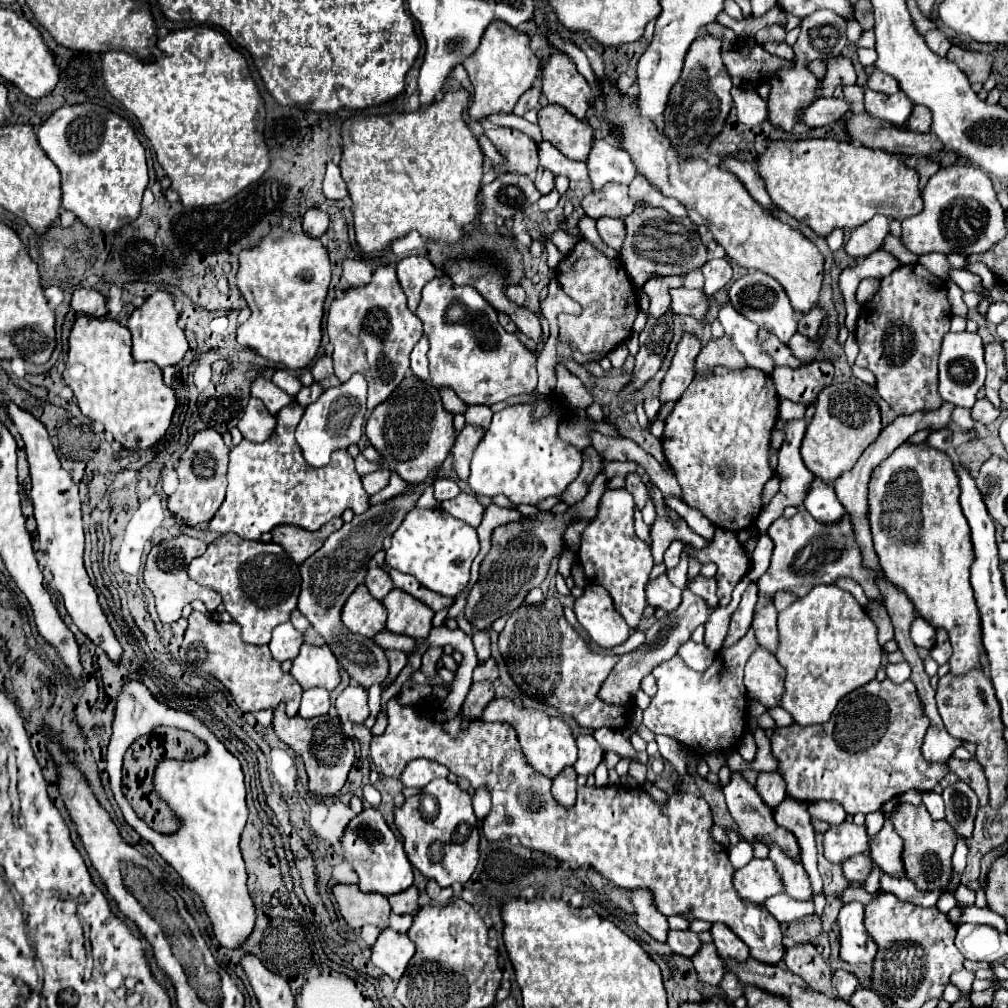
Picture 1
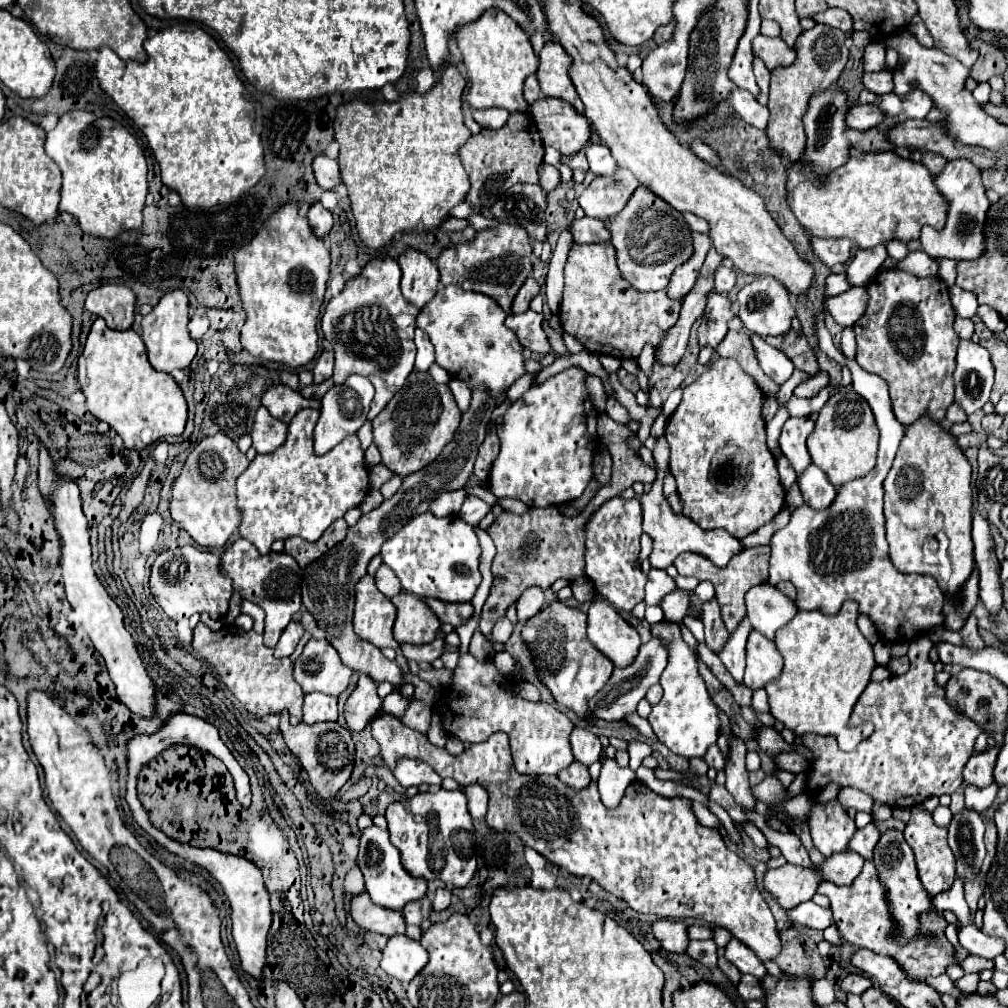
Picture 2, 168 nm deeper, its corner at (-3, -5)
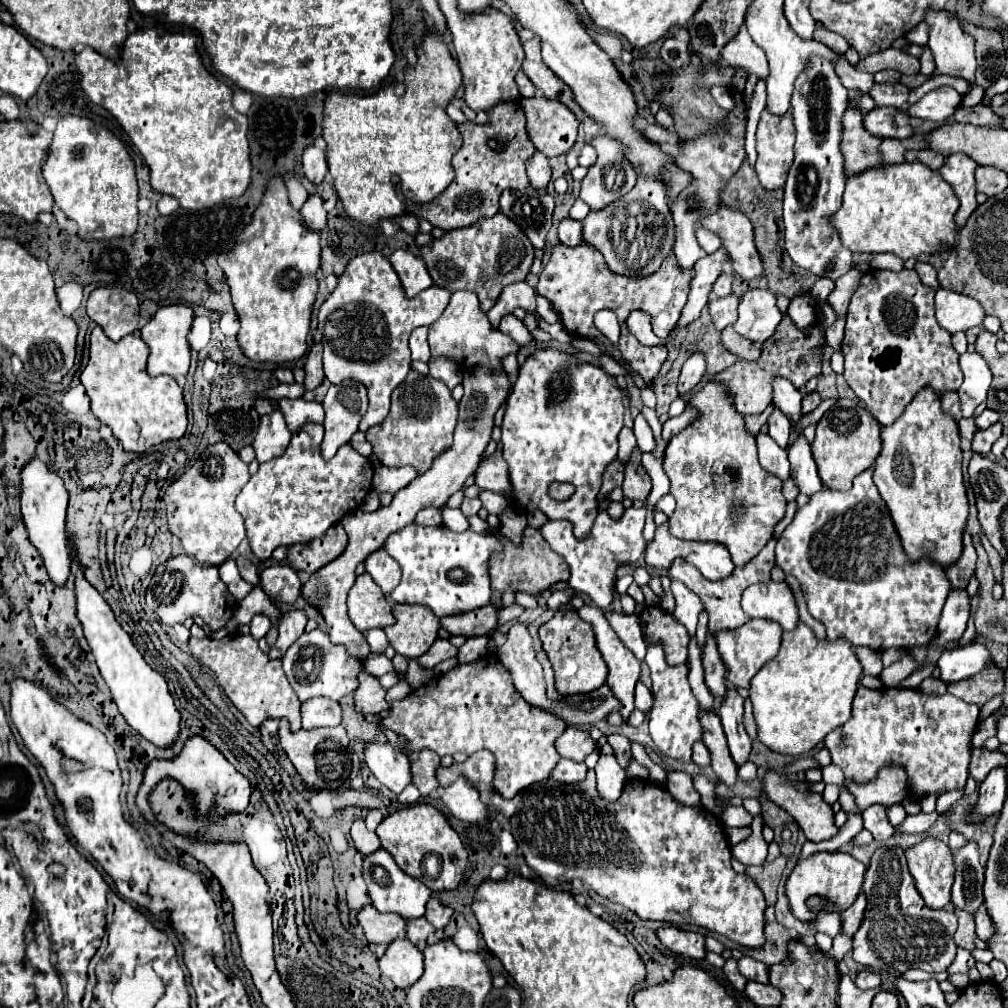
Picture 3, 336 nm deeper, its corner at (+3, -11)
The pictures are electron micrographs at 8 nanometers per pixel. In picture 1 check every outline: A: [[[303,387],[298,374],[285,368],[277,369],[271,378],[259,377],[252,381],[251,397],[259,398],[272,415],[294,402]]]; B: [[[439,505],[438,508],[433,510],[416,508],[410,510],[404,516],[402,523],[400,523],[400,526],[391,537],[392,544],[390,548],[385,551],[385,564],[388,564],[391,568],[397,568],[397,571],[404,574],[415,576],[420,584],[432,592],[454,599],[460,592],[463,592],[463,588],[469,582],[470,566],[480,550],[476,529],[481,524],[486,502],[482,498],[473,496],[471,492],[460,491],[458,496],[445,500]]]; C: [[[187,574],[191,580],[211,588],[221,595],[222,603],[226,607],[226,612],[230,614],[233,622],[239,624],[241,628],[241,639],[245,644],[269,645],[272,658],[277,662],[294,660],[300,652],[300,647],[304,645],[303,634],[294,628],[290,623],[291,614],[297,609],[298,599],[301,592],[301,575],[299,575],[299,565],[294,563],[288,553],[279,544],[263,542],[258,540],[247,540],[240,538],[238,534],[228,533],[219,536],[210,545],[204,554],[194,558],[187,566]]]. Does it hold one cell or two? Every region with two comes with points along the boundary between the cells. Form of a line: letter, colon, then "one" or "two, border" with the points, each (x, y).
A: two, border (270, 378), (273, 383), (293, 400)
B: two, border (439, 507), (466, 521), (475, 529)
C: two, border (289, 621), (280, 623), (270, 633), (269, 644)

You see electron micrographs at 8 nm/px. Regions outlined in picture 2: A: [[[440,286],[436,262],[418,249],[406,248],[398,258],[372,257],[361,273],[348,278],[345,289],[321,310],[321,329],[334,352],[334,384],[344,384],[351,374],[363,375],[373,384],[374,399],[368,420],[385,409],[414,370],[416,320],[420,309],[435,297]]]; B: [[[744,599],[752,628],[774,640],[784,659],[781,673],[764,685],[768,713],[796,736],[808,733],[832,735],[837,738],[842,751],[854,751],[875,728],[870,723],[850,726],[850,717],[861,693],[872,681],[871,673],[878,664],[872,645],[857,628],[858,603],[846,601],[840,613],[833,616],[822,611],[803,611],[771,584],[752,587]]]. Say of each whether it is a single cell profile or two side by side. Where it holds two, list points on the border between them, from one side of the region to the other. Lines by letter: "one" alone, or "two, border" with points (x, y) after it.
A: two, border (396, 258), (401, 271), (399, 285), (402, 294), (419, 310)
B: two, border (799, 609), (775, 633), (774, 640)

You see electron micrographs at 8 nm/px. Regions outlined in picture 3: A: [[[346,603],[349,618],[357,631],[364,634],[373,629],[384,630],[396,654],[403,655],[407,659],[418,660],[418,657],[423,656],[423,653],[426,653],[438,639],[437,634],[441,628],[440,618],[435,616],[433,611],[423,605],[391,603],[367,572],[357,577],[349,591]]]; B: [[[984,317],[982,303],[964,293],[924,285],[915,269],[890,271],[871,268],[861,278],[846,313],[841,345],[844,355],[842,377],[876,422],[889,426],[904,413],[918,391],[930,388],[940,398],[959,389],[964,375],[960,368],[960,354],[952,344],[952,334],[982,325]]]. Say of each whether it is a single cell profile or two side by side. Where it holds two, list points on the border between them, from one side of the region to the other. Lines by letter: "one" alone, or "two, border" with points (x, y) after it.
A: two, border (392, 603), (391, 610), (395, 622), (383, 629)
B: two, border (936, 290), (933, 298), (934, 316), (936, 321), (951, 334)

